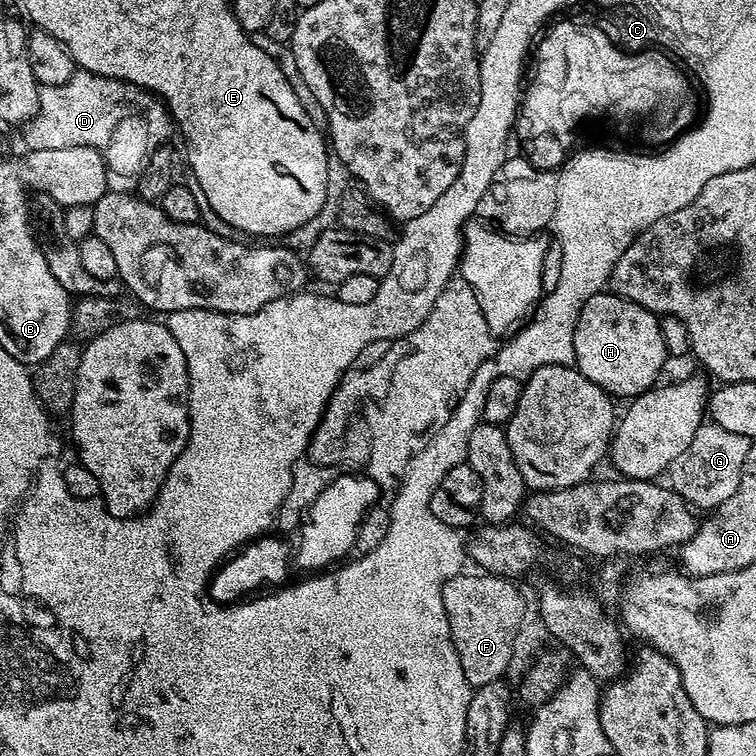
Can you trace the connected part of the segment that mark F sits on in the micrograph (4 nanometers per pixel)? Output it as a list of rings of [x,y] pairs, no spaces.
[[[461,574],[447,580],[442,586],[442,606],[446,606],[446,618],[450,622],[458,662],[462,662],[462,674],[466,674],[466,682],[473,689],[478,689],[505,675],[526,599],[512,585],[515,583],[511,579],[491,574],[468,575]]]

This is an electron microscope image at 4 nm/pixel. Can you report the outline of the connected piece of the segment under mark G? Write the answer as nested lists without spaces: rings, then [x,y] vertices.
[[[704,422],[691,439],[690,446],[669,465],[666,471],[667,483],[693,509],[715,510],[734,494],[734,490],[738,490],[742,462],[746,462],[746,454],[752,443],[747,436],[733,434],[730,430],[722,430],[722,426]]]

